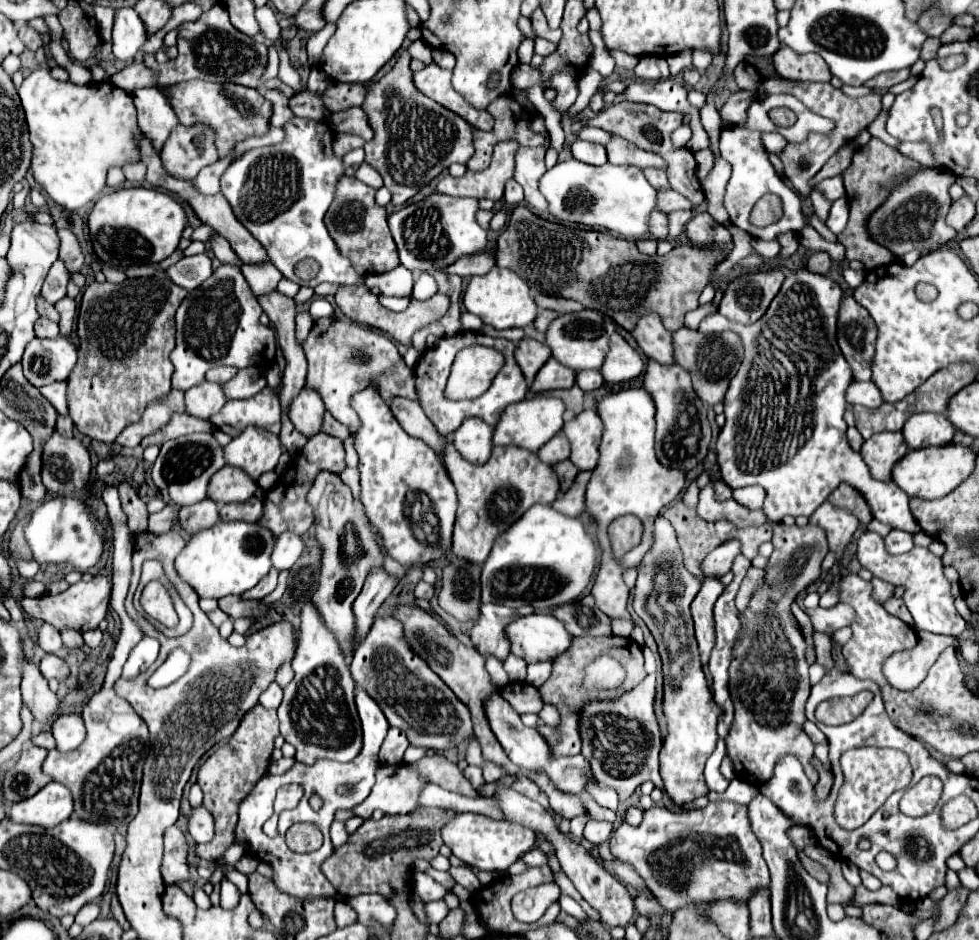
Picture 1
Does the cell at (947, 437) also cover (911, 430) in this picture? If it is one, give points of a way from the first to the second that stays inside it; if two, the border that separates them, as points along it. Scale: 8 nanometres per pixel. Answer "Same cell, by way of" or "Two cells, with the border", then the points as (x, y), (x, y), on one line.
Same cell, by way of (941, 431)

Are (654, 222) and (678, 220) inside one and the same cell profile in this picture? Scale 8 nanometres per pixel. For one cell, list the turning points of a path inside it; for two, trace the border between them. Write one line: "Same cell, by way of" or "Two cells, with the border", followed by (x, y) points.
Two cells, with the border (668, 214), (669, 239)

